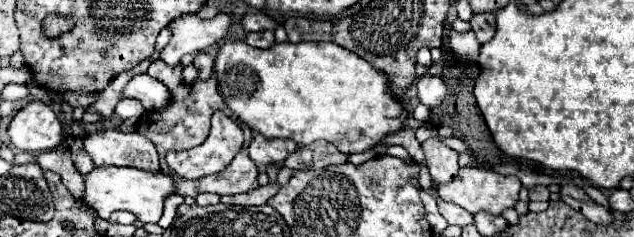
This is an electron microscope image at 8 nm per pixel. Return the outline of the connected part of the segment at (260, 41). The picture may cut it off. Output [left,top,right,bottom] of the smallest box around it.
[246,31,274,49]

